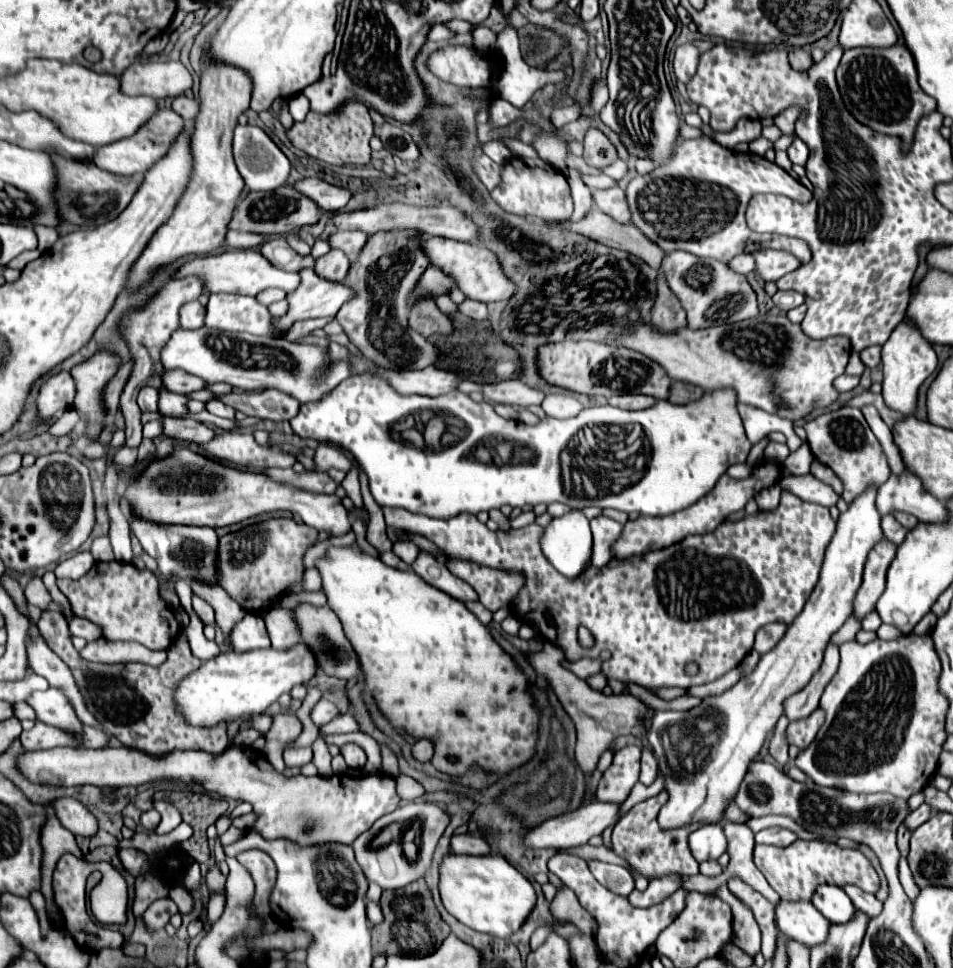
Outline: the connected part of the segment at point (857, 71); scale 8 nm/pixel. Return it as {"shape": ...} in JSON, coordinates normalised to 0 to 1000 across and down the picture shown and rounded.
{"shape":[[[938,46],[932,51],[888,51],[877,71],[877,84],[884,96],[884,104],[888,113],[896,119],[896,123],[919,137],[942,142],[946,146],[949,158],[955,156],[961,129],[967,119],[972,121],[982,115],[982,104],[972,98],[963,88],[959,59],[949,46]]]}

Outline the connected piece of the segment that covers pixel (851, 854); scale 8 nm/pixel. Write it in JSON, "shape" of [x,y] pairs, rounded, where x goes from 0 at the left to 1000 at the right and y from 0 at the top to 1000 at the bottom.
{"shape":[[[837,867],[829,875],[810,875],[810,873],[793,873],[791,875],[791,892],[802,902],[804,910],[808,910],[810,918],[825,931],[850,931],[852,923],[858,914],[879,914],[888,912],[900,914],[911,923],[919,923],[923,916],[921,902],[915,898],[913,889],[900,877],[881,877],[877,871],[869,869],[844,869]]]}

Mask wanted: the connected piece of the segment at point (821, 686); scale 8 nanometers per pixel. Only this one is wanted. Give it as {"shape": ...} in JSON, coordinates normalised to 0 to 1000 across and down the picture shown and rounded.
{"shape":[[[869,664],[860,691],[852,697],[852,701],[850,701],[848,708],[846,708],[839,716],[835,716],[835,718],[831,718],[829,722],[825,722],[823,737],[827,739],[829,745],[848,741],[848,739],[858,730],[860,718],[863,718],[863,714],[865,714],[871,701],[875,699],[877,691],[879,691],[879,685],[881,685],[879,666]]]}

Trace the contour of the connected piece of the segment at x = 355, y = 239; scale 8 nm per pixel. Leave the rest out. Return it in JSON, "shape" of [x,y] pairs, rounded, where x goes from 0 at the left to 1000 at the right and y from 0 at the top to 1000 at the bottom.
{"shape":[[[353,239],[353,241],[344,243],[342,249],[346,251],[348,257],[357,257],[367,268],[371,268],[378,261],[378,257],[382,255],[384,247],[386,247],[386,243],[380,239]]]}

